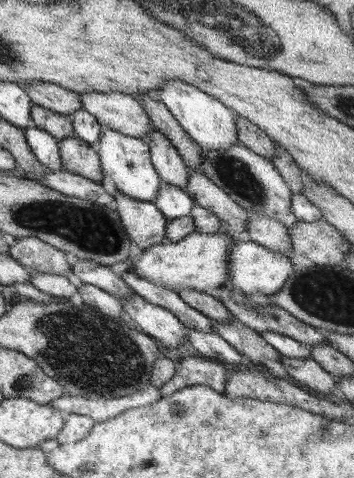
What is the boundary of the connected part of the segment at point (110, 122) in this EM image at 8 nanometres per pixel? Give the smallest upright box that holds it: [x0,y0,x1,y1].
[79,91,153,138]

